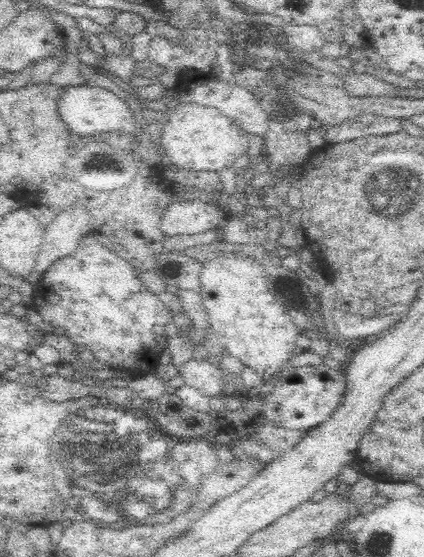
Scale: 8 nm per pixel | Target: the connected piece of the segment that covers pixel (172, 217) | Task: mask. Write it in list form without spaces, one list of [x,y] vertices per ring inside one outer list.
[[[195,199],[187,201],[177,201],[167,208],[161,219],[161,230],[165,234],[187,234],[192,232],[200,235],[203,230],[215,228],[223,222],[227,222],[225,214],[209,204],[203,204]]]

